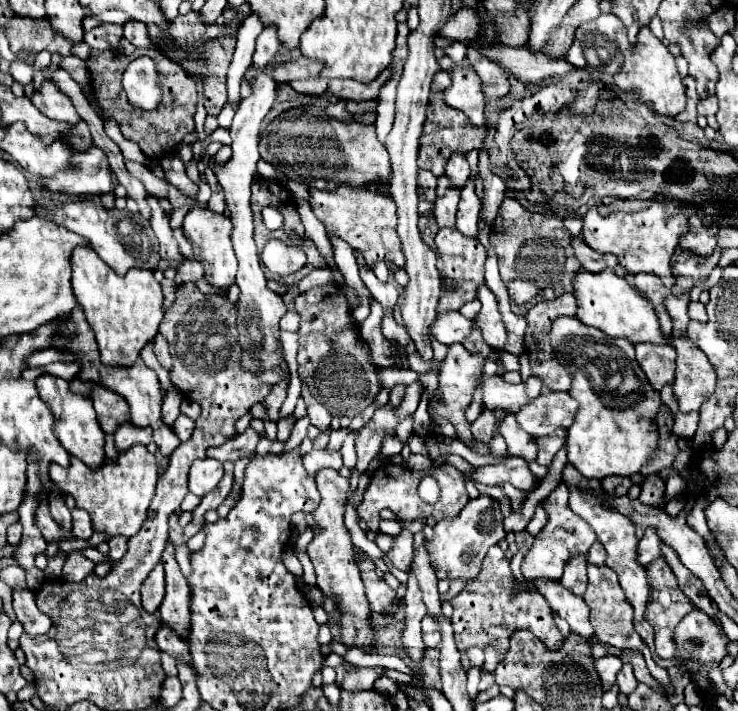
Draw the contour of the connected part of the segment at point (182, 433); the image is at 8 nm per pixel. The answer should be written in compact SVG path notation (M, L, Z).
M181 414L181 416L175 420L175 424L173 424L173 430L175 430L175 434L177 434L177 438L179 438L181 442L189 440L193 428L195 428L195 422L193 422L191 418L183 416L183 414Z

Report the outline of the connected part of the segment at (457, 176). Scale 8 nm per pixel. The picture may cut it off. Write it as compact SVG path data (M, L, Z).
M453 152L451 158L449 158L449 162L447 162L447 166L445 166L445 174L451 178L453 186L463 188L465 180L471 174L471 168L469 168L469 162L467 162L467 154Z

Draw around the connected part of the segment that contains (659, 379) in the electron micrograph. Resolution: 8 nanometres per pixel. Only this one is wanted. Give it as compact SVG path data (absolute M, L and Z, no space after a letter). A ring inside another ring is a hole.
M635 344L635 352L641 370L647 374L655 390L661 390L663 384L673 382L675 350L669 344Z

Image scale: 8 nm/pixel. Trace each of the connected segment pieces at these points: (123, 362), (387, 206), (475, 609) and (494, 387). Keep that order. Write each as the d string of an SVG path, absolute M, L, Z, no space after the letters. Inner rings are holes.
M77 246L71 254L71 284L75 298L85 310L87 322L95 332L101 360L113 366L129 366L137 360L141 348L155 338L163 318L163 294L151 270L131 268L125 276L117 276L93 250Z
M341 184L335 190L309 190L309 204L313 214L325 224L327 236L337 236L345 240L353 250L359 250L365 264L371 268L375 262L391 262L397 268L405 266L405 256L401 252L401 242L397 236L397 214L395 204L389 196L381 192L373 192L367 188L353 188L349 184Z
M499 546L489 548L479 576L473 578L459 596L451 598L451 604L454 639L461 653L465 653L469 646L485 648L489 642L499 642L497 650L505 654L509 648L509 636L519 628L531 630L539 640L547 644L547 648L559 648L563 644L563 634L557 630L545 598L539 592L515 590L515 576Z
M491 376L483 384L483 404L491 410L507 410L517 414L531 398L527 396L525 384L507 384L499 376Z

